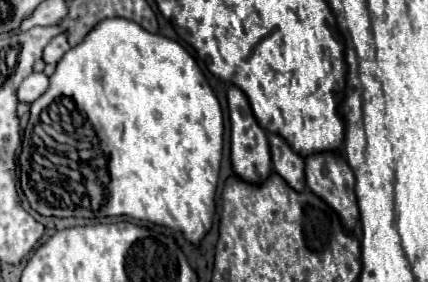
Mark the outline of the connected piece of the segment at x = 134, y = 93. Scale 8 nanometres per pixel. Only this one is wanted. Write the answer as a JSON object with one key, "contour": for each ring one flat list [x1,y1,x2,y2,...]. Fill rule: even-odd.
{"contour":[[107,18,99,22,87,36,85,40,71,48,61,62,57,64,55,74,51,76,49,90,37,98,31,106,31,118,23,134,23,152,19,156,21,164,21,188,31,204,33,210,37,210,43,216,57,216,57,218,67,218,67,216,77,216,77,218,111,218,111,216,131,216,135,220,145,220,153,222,159,226,173,228,181,232,191,244,199,244,205,234,213,226,213,216,215,216,215,190,217,190,217,180,219,180,219,164,221,164,221,144,223,144,223,114,219,100,215,98,211,86,205,82,205,76,193,56,177,42,159,36,159,34,149,34,143,30,139,24,125,20,125,18],[79,166,85,166,85,178,75,174,73,170]]}

